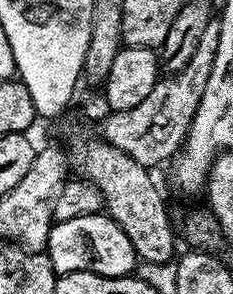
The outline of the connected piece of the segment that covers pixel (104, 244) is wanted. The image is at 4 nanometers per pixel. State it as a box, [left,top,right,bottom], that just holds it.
[45,214,139,276]

